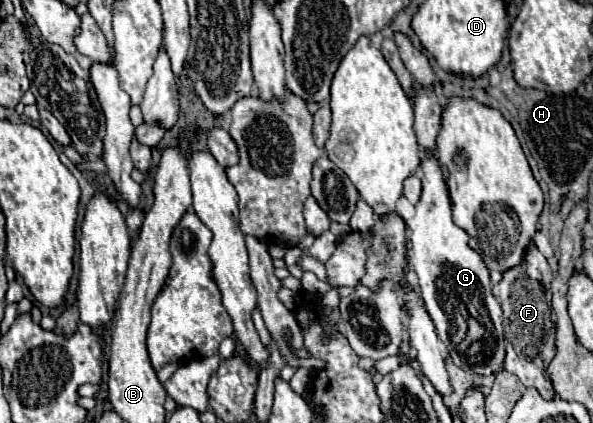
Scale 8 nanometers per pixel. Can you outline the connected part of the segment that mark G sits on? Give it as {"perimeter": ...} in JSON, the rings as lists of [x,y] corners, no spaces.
{"perimeter":[[[424,153],[422,157],[422,199],[416,205],[414,217],[406,223],[410,227],[410,241],[412,241],[412,259],[410,265],[418,275],[418,287],[422,291],[422,299],[426,303],[426,311],[434,321],[436,333],[446,345],[450,357],[454,363],[470,373],[476,375],[490,375],[496,373],[500,363],[504,361],[506,345],[504,345],[504,331],[502,331],[502,309],[498,299],[492,295],[492,283],[490,283],[490,271],[482,257],[468,245],[470,237],[464,229],[460,229],[452,221],[452,205],[450,195],[446,191],[446,183],[438,165],[438,159],[430,153]]]}

